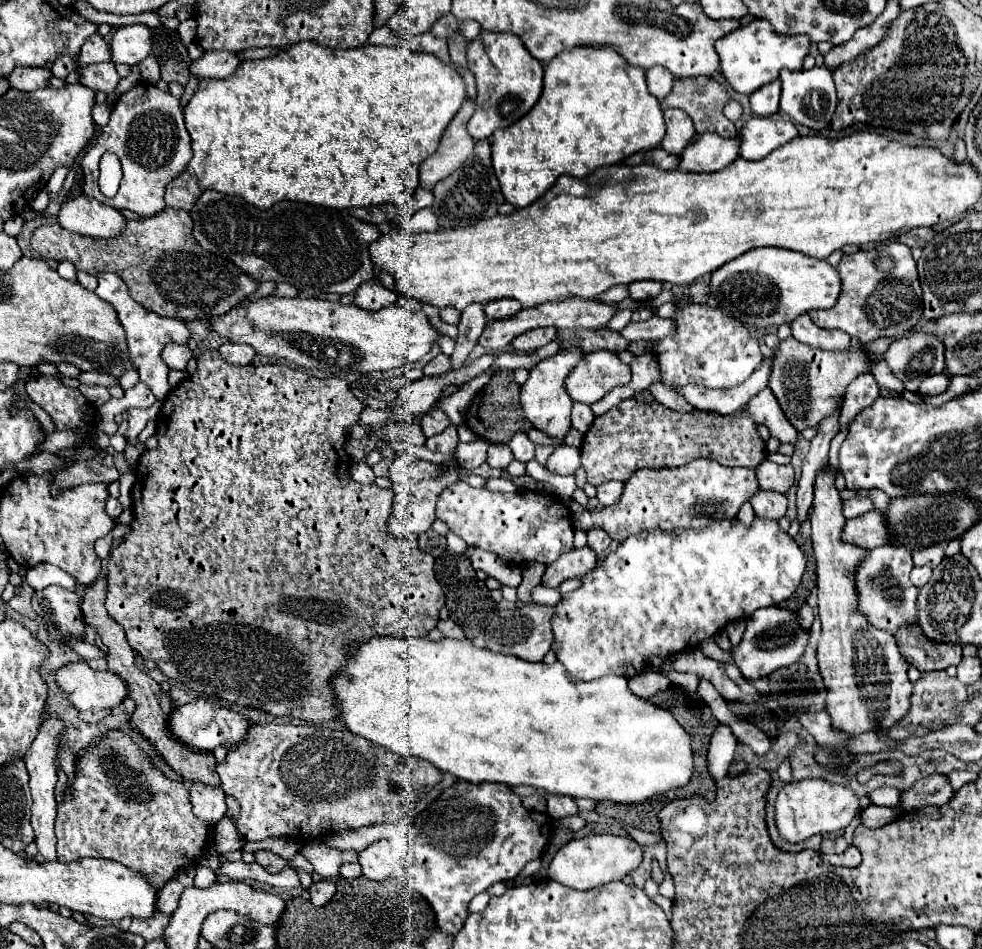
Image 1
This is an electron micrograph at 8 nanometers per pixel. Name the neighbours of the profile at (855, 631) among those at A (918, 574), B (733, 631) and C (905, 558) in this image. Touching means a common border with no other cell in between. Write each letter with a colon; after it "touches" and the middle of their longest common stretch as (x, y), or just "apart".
A: apart
B: apart
C: touches (858, 600)

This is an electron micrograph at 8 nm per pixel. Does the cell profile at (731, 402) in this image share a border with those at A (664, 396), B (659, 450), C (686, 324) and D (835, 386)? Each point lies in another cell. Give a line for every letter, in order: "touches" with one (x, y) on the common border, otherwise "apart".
A: touches (682, 397)
B: touches (713, 413)
C: touches (719, 388)
D: touches (770, 370)

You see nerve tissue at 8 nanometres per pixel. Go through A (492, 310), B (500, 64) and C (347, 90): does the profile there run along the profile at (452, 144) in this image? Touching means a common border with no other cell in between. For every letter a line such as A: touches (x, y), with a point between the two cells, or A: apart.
A: apart
B: touches (467, 123)
C: touches (439, 141)

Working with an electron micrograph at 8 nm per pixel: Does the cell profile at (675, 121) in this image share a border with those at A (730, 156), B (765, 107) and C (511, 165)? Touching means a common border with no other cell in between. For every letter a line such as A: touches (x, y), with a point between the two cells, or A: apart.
A: touches (688, 144)
B: apart
C: touches (665, 126)

